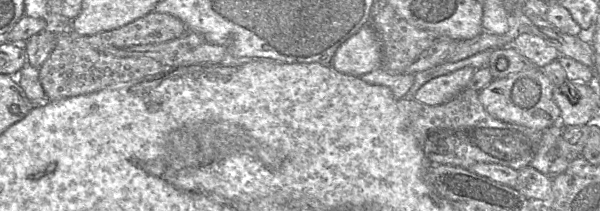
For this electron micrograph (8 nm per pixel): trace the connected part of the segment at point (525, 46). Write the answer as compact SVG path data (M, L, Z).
M519 34L513 40L512 47L539 68L558 60L561 56L545 39L531 34Z

